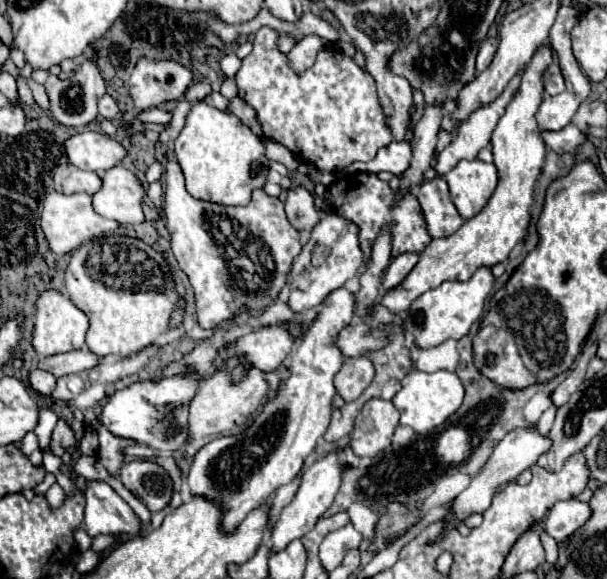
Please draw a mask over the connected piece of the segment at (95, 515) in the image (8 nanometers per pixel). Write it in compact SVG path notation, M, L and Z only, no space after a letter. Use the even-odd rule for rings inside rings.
M89 481L85 489L85 531L91 537L119 533L119 535L139 535L141 521L135 511L107 485L99 481Z

